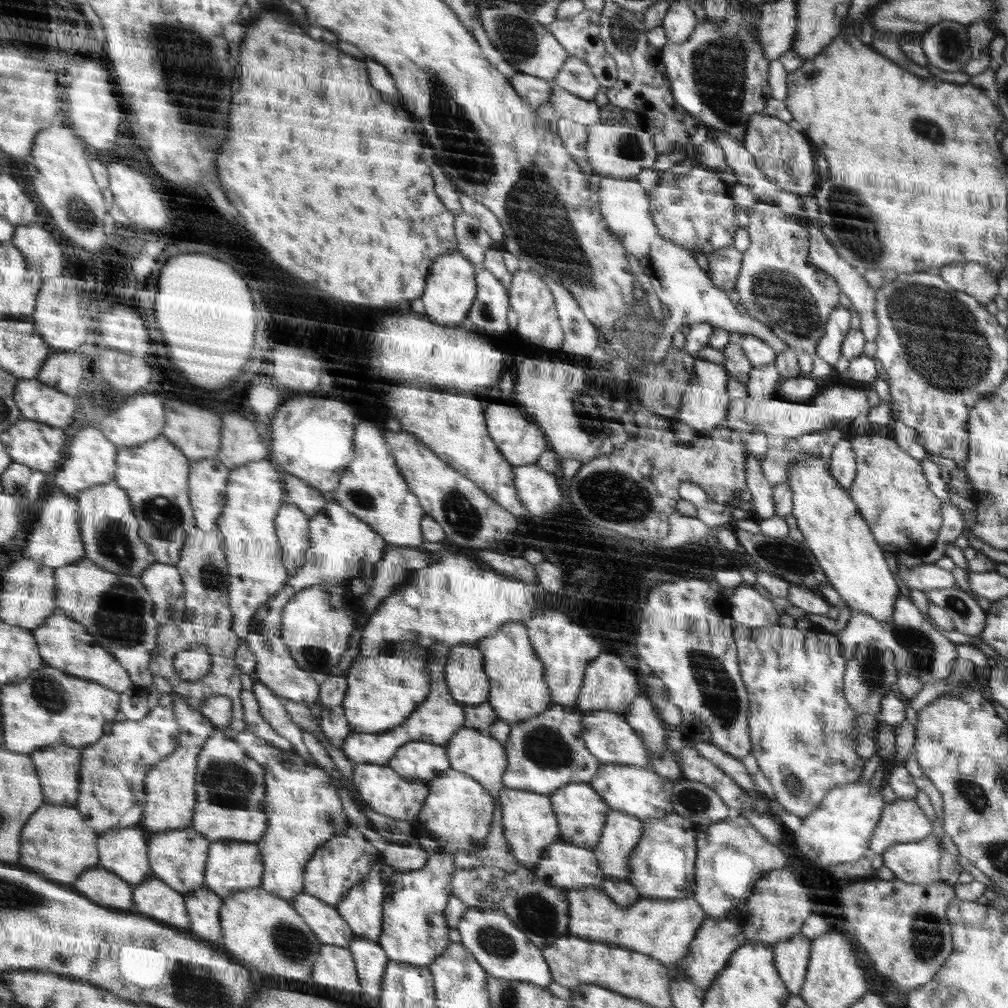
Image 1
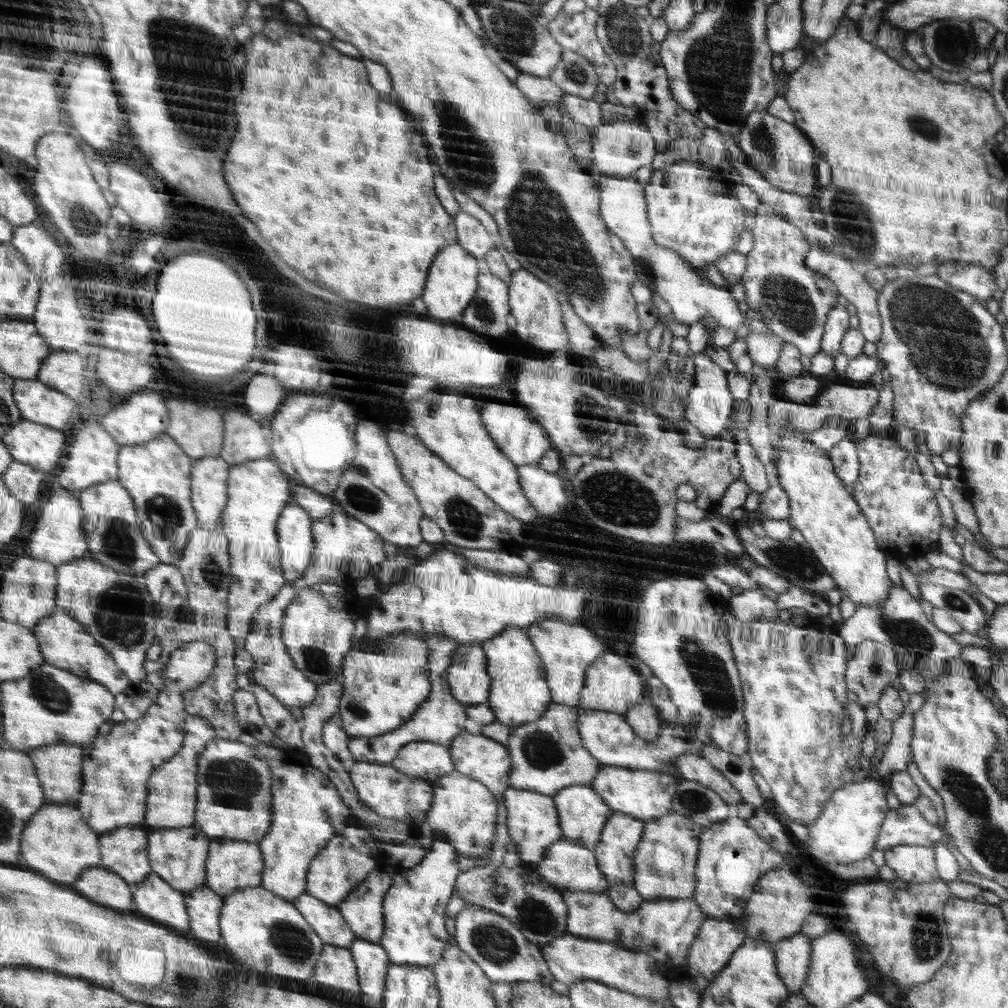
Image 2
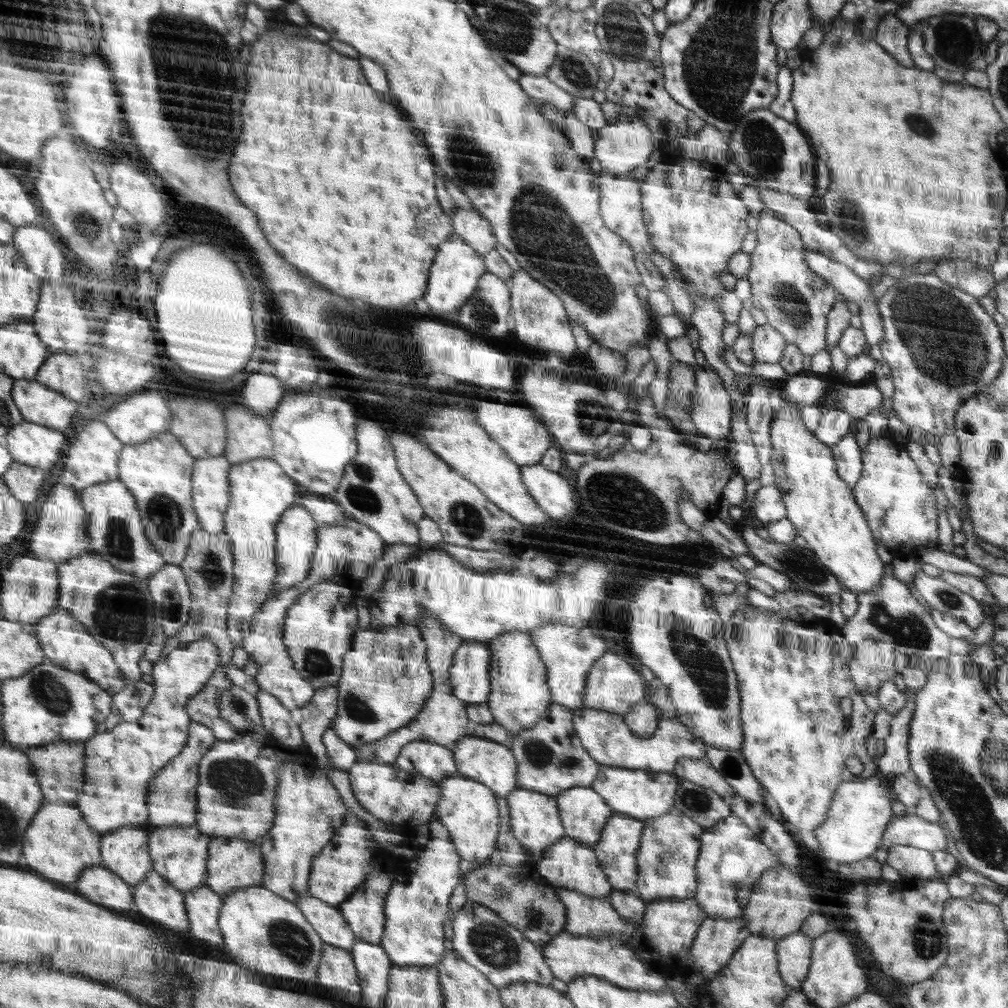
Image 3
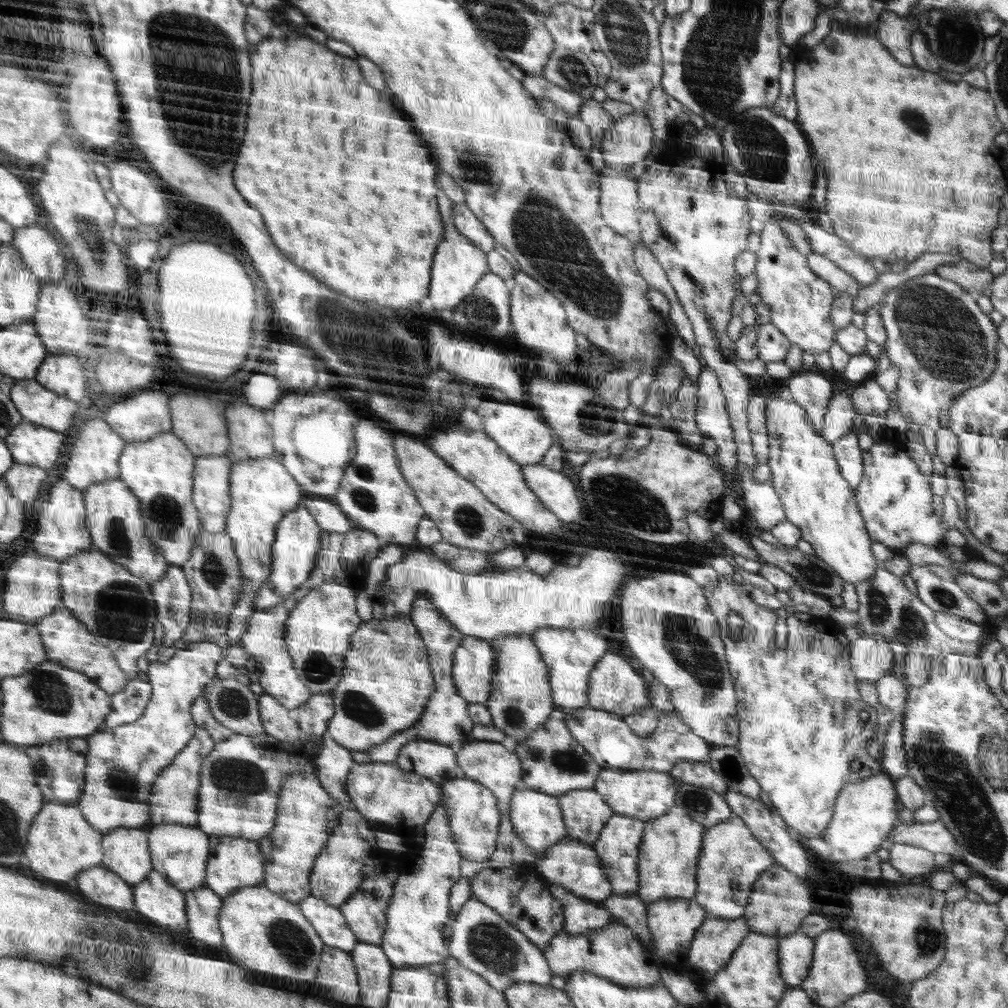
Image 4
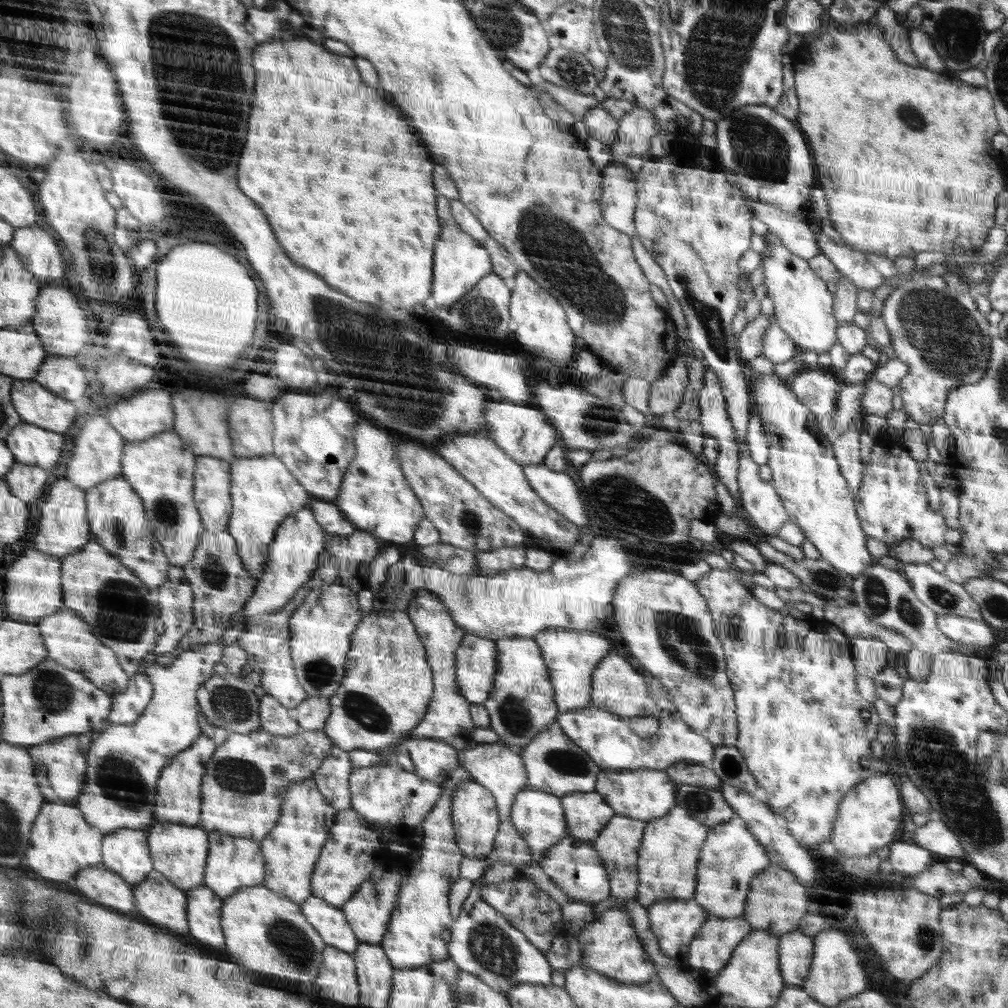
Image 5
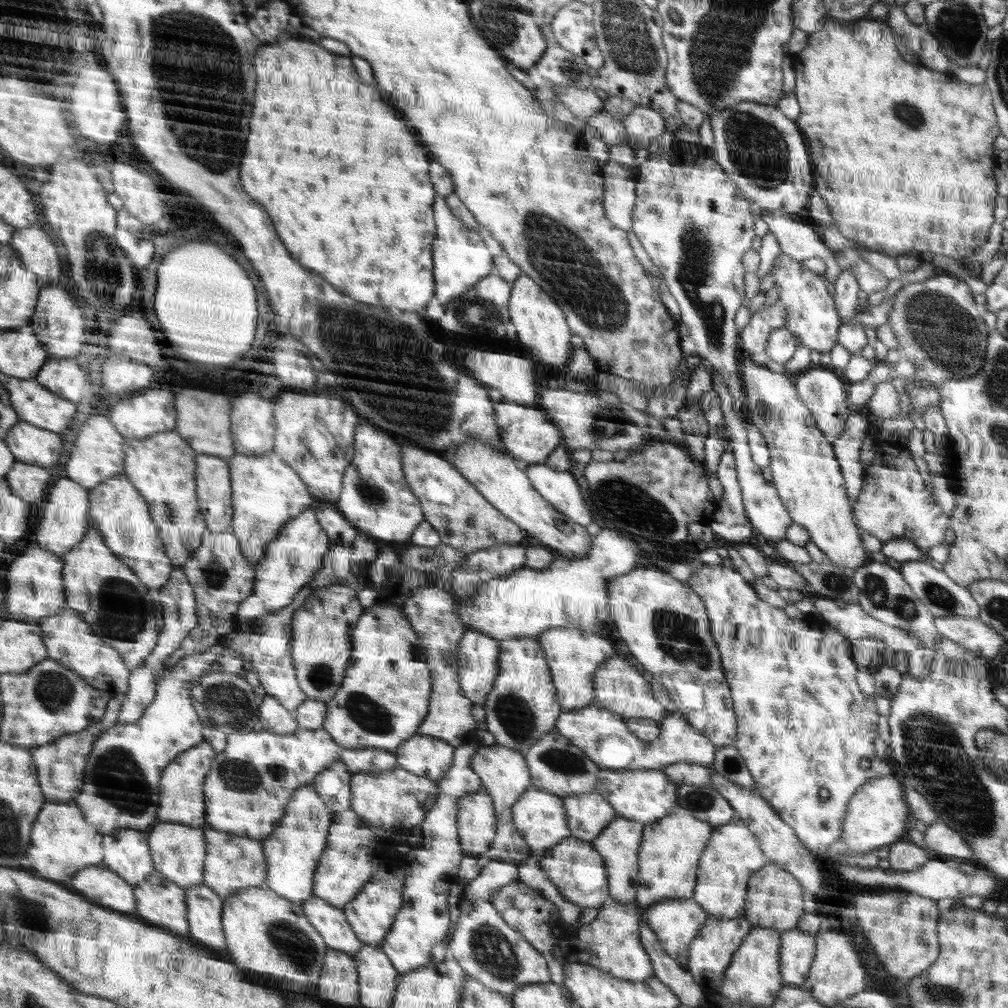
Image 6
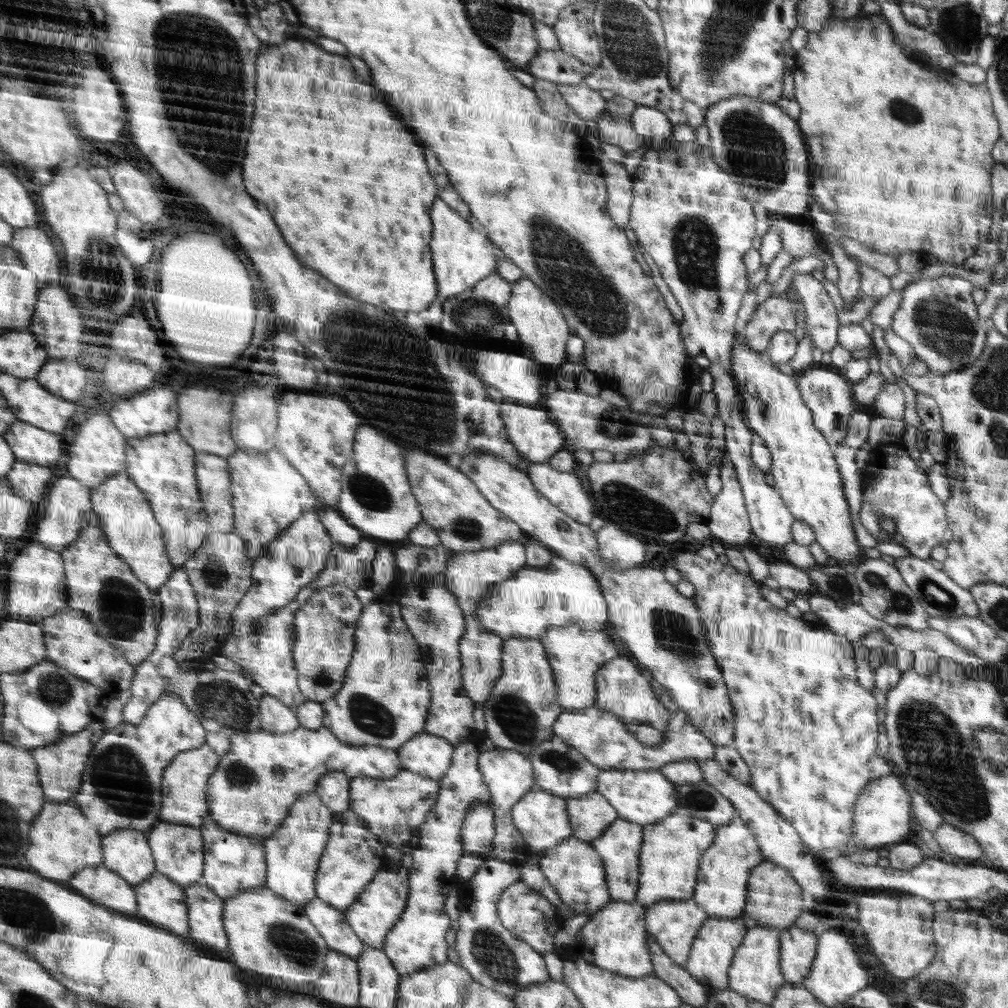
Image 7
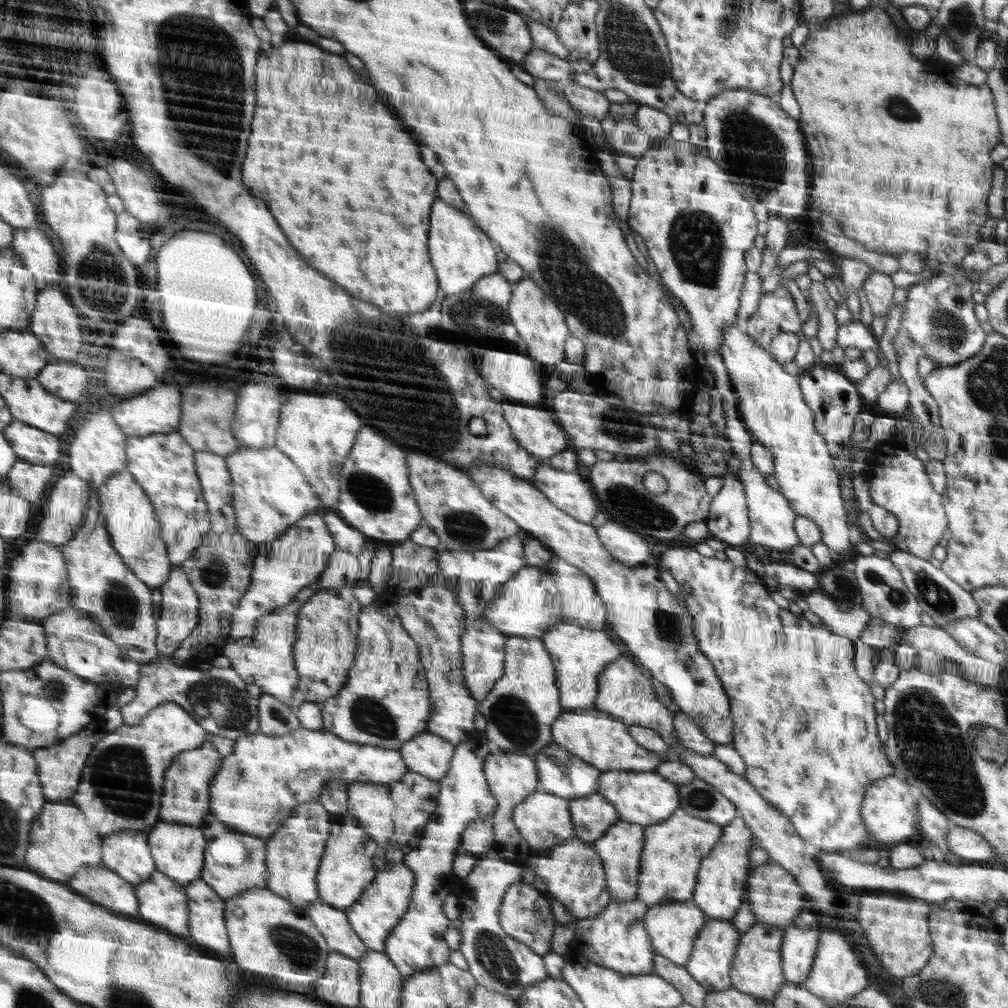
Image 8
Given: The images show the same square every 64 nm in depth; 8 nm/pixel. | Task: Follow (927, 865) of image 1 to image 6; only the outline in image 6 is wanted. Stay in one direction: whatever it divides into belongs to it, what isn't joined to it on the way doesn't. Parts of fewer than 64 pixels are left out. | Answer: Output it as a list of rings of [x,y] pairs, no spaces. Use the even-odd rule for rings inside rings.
[[[911,840],[895,842],[890,847],[889,860],[892,869],[897,871],[913,871],[922,868],[930,860],[931,852],[921,848]]]

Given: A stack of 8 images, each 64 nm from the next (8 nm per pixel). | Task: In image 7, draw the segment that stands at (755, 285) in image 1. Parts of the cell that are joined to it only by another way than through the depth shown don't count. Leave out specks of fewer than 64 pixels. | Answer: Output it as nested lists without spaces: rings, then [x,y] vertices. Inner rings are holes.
[[[810,273],[794,275],[791,284],[794,284],[797,299],[806,307],[805,337],[816,348],[829,352],[836,346],[836,332],[840,332],[840,322],[830,296],[822,282],[812,278]]]

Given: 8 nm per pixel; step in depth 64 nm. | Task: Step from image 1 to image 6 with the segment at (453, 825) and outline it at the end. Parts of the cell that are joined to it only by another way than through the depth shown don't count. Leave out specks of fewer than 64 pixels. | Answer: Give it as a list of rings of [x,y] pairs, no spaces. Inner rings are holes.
[[[485,788],[469,792],[459,800],[457,831],[463,854],[469,859],[490,850],[496,838],[493,799]]]

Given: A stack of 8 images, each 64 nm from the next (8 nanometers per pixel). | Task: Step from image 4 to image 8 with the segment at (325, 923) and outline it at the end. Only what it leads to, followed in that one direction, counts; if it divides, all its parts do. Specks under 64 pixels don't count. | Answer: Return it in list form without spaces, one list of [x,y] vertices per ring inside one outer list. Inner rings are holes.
[[[320,899],[311,904],[307,910],[309,917],[313,919],[317,929],[334,951],[358,961],[369,951],[357,931],[350,925],[345,911],[330,906]]]

